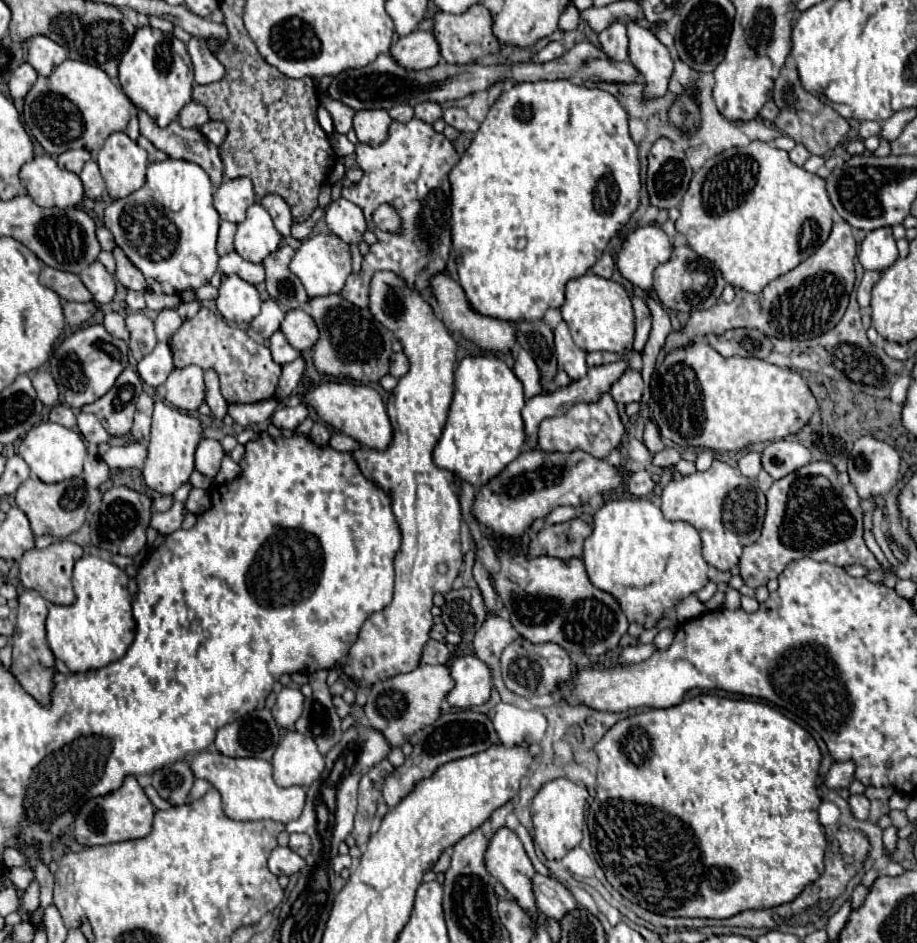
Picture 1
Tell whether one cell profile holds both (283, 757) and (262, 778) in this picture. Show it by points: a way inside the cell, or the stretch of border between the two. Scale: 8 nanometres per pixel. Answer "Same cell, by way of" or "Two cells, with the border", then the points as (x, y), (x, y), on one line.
Two cells, with the border (271, 761), (273, 766), (273, 777), (278, 786), (290, 787), (300, 785), (306, 789)

